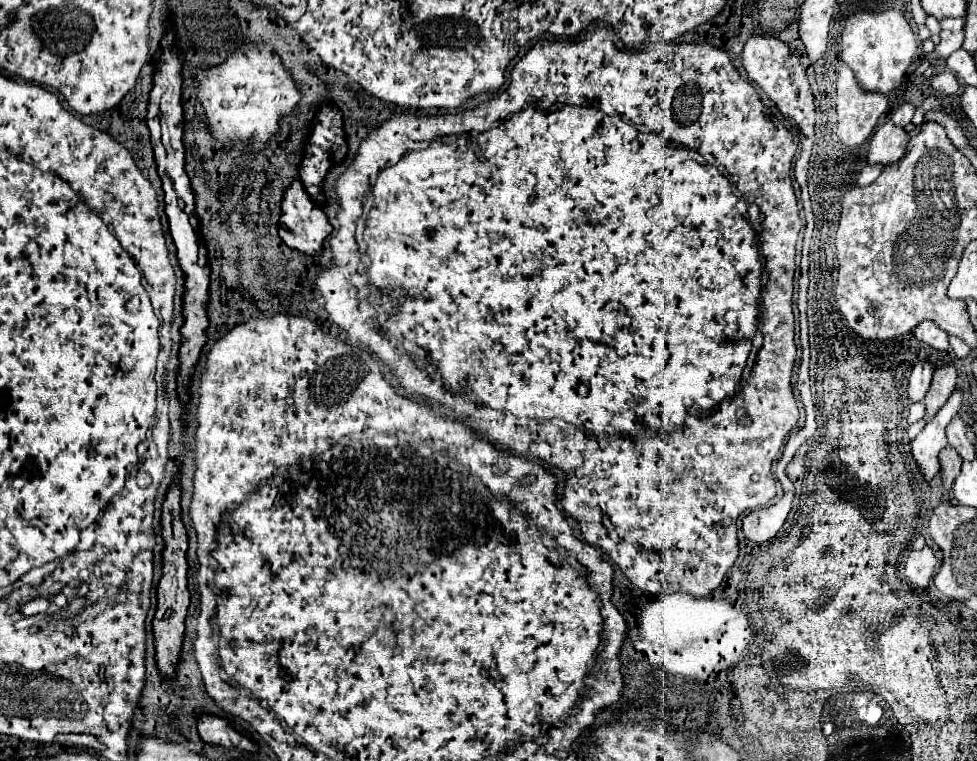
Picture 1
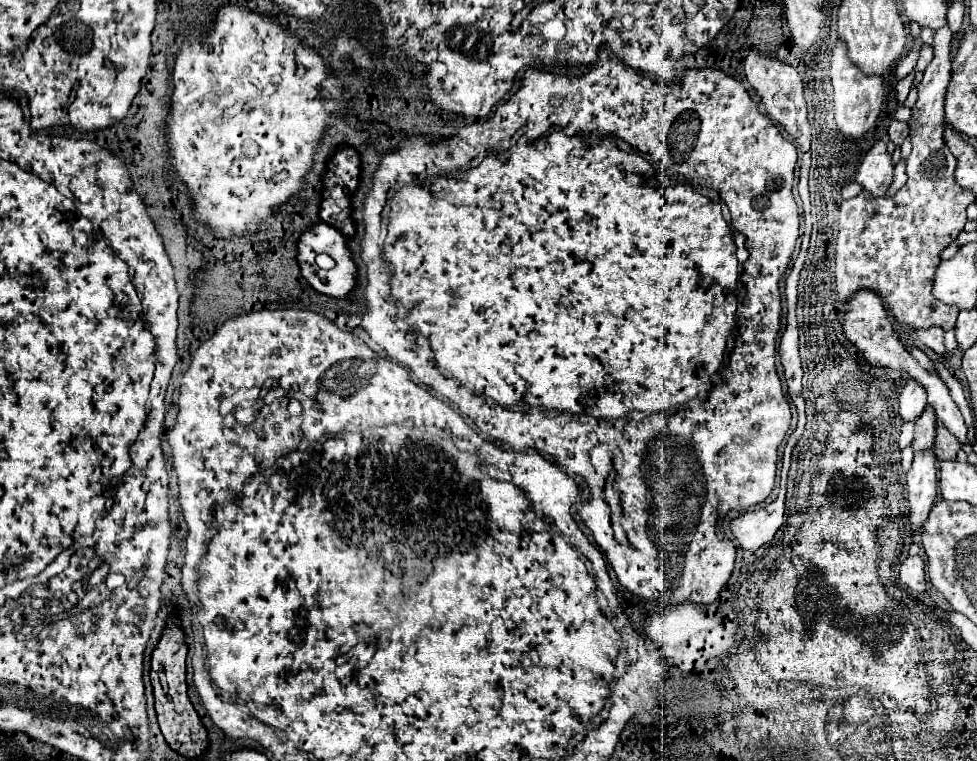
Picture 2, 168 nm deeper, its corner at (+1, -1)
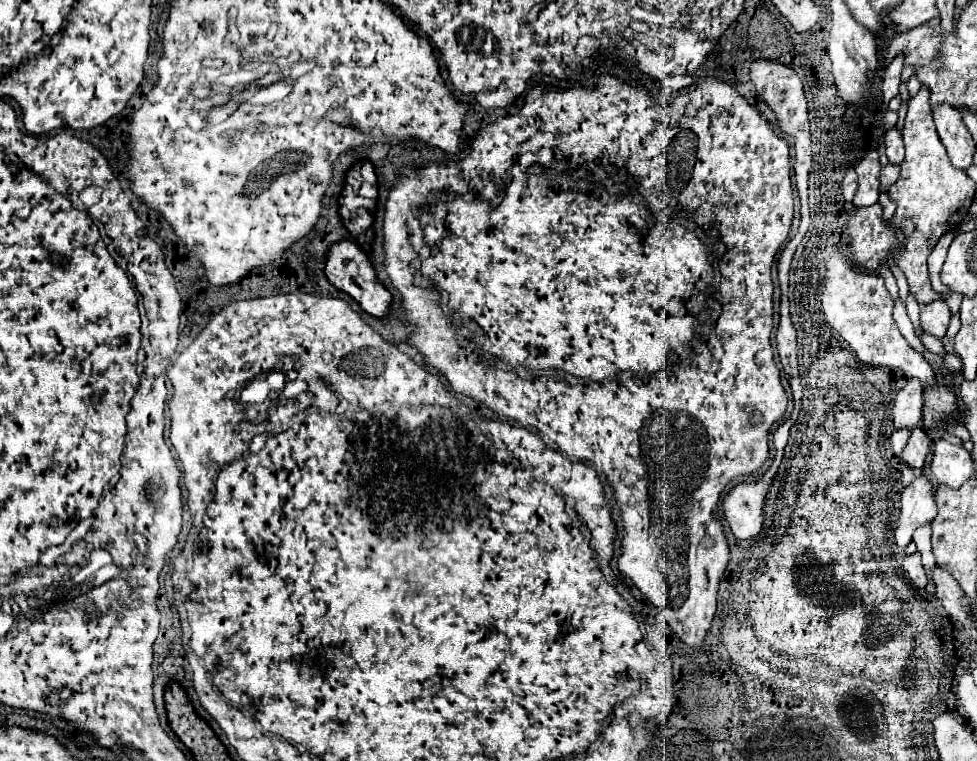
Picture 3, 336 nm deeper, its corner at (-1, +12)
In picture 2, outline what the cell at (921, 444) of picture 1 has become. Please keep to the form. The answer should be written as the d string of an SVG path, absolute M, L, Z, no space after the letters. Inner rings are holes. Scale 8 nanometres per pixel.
M933 446L915 454L911 470L907 472L907 492L911 506L911 524L917 530L925 520L937 496L937 456Z

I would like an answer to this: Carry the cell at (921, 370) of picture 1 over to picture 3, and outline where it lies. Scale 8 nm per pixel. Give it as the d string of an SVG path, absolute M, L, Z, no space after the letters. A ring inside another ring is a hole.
M915 379L897 393L893 407L893 425L895 429L915 429L921 421L923 409L923 385Z

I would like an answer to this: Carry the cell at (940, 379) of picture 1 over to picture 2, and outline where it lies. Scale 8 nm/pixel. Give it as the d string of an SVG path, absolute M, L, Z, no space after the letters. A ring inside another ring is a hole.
M927 404L921 418L915 422L915 438L913 438L913 448L915 452L921 452L935 442L935 432L937 430L937 416L933 414L933 406Z

